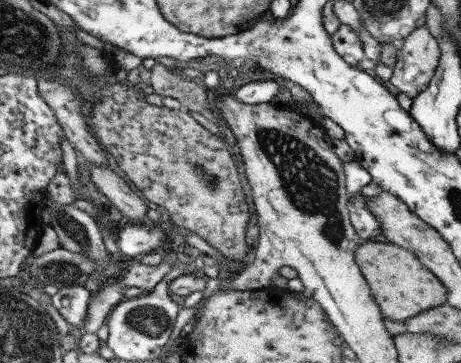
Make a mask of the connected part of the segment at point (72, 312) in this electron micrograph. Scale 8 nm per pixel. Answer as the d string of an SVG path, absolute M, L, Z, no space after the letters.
M82 286L61 287L59 292L54 294L50 303L56 311L76 329L84 330L84 321L86 321L86 313L88 313L88 301L90 301L91 293Z

